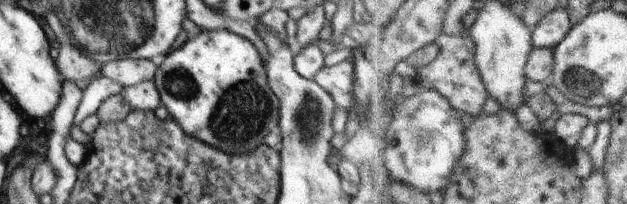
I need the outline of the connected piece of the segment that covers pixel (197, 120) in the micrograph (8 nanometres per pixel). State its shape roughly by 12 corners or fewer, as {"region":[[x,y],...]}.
{"region":[[202,31],[153,82],[184,133],[226,153],[280,134],[252,42]]}

